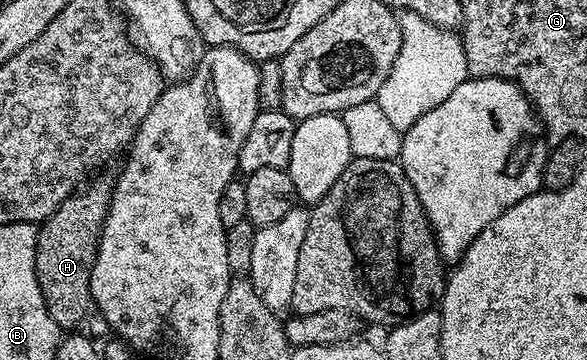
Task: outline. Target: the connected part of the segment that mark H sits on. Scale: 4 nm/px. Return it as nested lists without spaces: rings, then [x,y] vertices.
[[[105,171],[98,172],[88,184],[71,194],[49,218],[40,222],[37,230],[35,275],[47,303],[47,311],[62,331],[73,331],[81,327],[89,309],[91,313],[94,308],[91,271],[95,267],[97,248],[113,198],[114,184],[112,176],[108,177]]]

